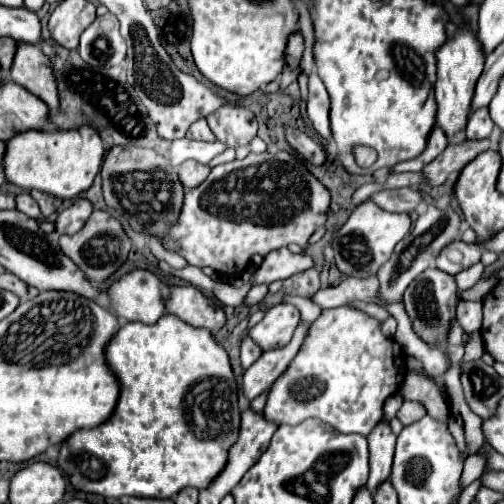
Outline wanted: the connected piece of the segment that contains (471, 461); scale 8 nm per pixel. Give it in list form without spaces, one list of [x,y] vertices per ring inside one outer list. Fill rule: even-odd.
[[[471,454],[467,460],[465,460],[465,468],[463,468],[463,476],[461,476],[461,484],[463,488],[469,486],[475,478],[479,478],[483,474],[483,460],[479,460],[479,456]]]

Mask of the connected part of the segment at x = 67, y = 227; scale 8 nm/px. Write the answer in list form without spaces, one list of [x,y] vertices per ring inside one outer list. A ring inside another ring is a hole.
[[[77,198],[69,208],[57,216],[57,234],[75,234],[83,228],[93,212],[93,204],[87,198]]]

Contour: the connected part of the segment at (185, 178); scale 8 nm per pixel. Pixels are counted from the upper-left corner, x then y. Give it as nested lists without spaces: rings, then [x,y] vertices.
[[[183,162],[179,166],[179,180],[181,180],[183,188],[191,190],[191,188],[199,186],[209,176],[209,172],[211,172],[209,166],[201,166],[197,162]]]

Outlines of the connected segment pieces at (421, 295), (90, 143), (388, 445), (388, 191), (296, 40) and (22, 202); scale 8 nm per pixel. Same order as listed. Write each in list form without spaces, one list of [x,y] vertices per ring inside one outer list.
[[[427,268],[425,272],[421,272],[407,286],[405,296],[403,296],[403,306],[405,306],[405,312],[411,320],[411,328],[429,348],[437,348],[439,344],[447,344],[447,334],[451,328],[451,322],[455,320],[457,302],[459,302],[459,296],[457,296],[455,278],[451,274],[439,272],[437,268]]]
[[[89,124],[71,130],[27,130],[5,142],[3,170],[7,182],[19,188],[35,188],[61,200],[71,200],[93,184],[103,156],[105,144],[99,132],[95,132]]]
[[[381,420],[367,436],[369,454],[371,454],[371,460],[369,460],[371,474],[369,474],[369,480],[367,480],[367,490],[369,492],[373,492],[391,474],[395,438],[397,436],[391,432],[387,420]]]
[[[385,188],[371,194],[369,200],[387,212],[411,212],[421,204],[421,194],[415,188]]]
[[[295,34],[289,38],[289,44],[287,44],[287,66],[289,68],[297,66],[301,60],[301,54],[303,54],[303,36]]]
[[[23,192],[23,194],[17,196],[17,210],[23,212],[23,214],[27,214],[27,216],[31,216],[31,218],[39,218],[41,216],[39,204],[27,192]]]

